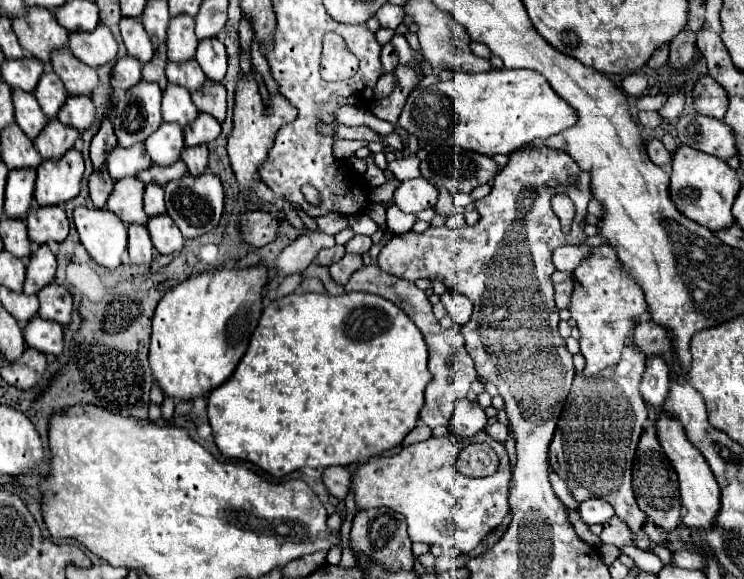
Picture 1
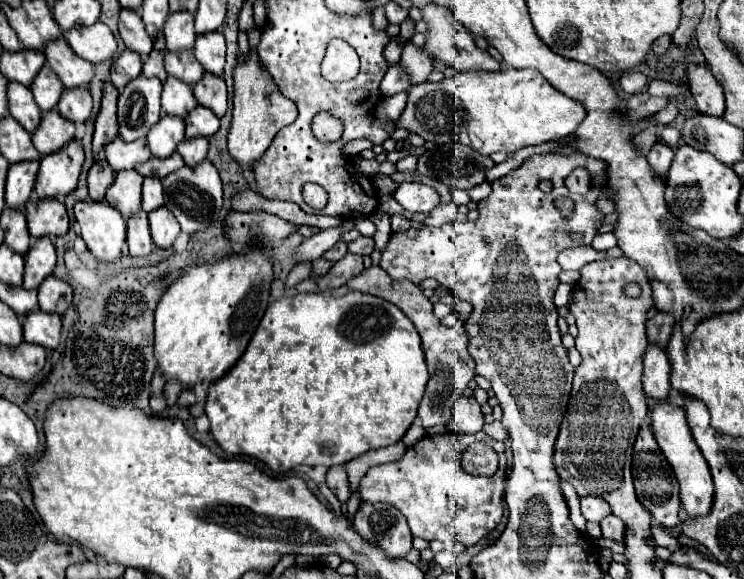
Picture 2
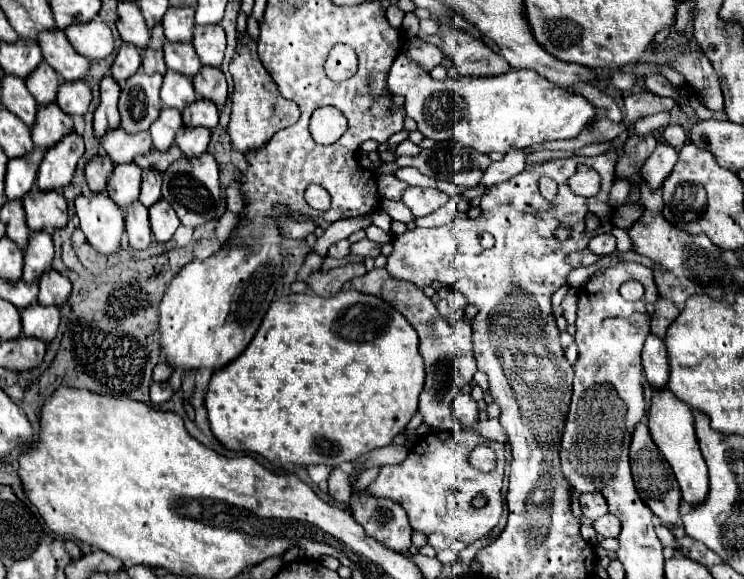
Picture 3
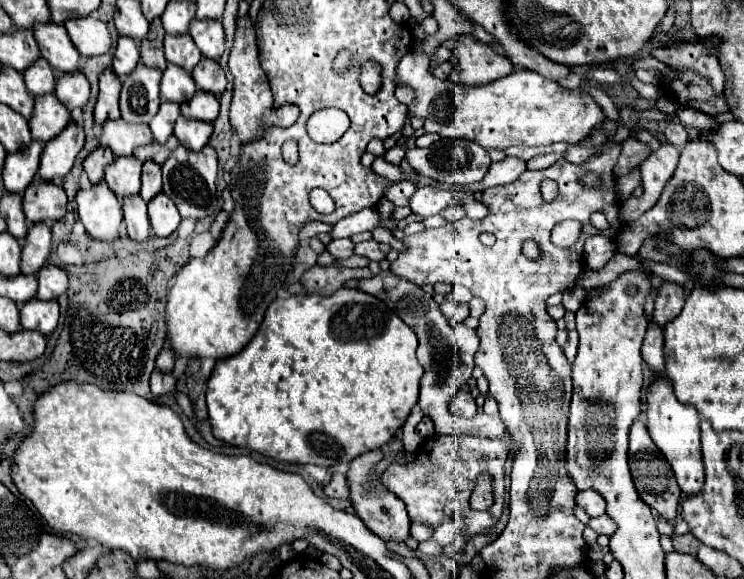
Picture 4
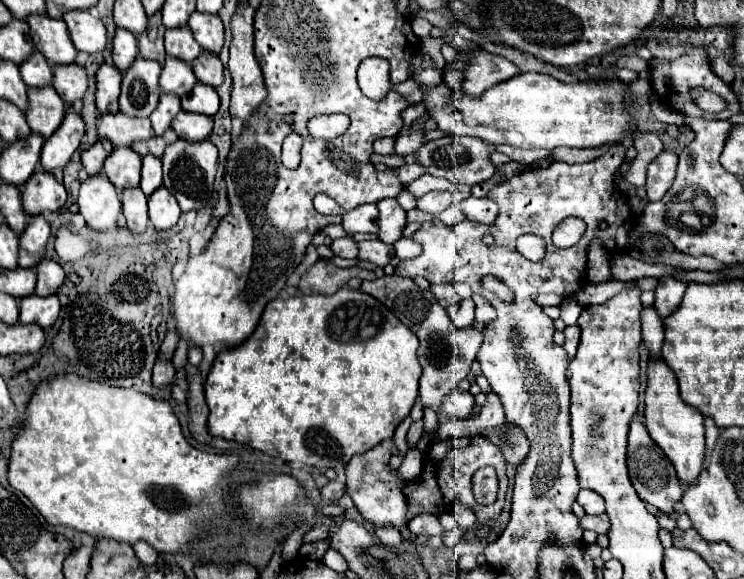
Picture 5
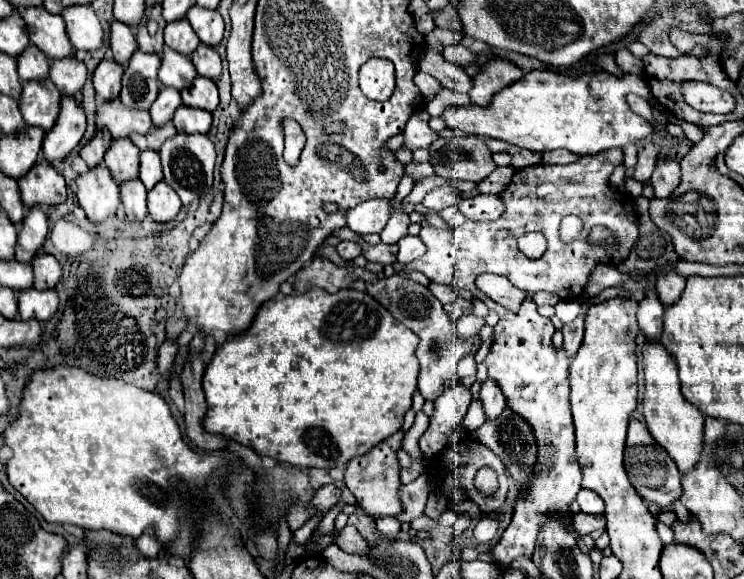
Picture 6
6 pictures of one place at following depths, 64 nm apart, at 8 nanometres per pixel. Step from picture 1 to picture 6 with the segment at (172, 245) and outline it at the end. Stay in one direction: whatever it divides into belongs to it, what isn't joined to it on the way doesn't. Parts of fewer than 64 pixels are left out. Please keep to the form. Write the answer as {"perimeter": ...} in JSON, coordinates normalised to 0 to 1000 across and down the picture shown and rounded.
{"perimeter":[[[215,314],[210,318],[210,325],[204,325],[204,332],[199,332],[199,366],[207,377],[207,383],[223,387],[234,380],[242,359],[242,342],[237,339],[237,332],[231,332],[231,325],[226,325],[226,318]]]}

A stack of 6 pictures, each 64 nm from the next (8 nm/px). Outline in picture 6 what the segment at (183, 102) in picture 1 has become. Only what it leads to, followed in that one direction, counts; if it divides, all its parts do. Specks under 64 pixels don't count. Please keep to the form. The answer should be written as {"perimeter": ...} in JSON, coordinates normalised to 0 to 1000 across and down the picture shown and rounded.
{"perimeter":[[[220,83],[218,114],[212,121],[212,138],[218,149],[231,149],[237,155],[247,155],[258,145],[263,135],[263,121],[253,97],[242,97],[239,90],[231,90],[231,83]]]}

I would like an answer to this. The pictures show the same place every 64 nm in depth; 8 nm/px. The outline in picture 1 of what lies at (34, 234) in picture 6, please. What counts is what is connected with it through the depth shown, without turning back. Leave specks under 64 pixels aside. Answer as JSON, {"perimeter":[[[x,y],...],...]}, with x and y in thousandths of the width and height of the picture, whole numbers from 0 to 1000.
{"perimeter":[[[62,421],[51,425],[35,463],[32,508],[38,511],[51,508],[59,494],[65,494],[73,484],[73,473],[75,473],[75,442],[67,435]]]}

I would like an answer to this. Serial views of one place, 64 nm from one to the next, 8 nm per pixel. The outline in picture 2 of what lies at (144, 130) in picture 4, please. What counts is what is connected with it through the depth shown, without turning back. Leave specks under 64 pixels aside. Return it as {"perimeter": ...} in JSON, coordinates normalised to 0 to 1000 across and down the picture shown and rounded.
{"perimeter":[[[156,238],[151,249],[140,252],[140,263],[142,263],[142,276],[153,301],[159,301],[164,294],[180,294],[183,283],[199,280],[204,269],[199,263],[199,249],[194,238],[172,245],[172,249],[167,249],[167,242]]]}

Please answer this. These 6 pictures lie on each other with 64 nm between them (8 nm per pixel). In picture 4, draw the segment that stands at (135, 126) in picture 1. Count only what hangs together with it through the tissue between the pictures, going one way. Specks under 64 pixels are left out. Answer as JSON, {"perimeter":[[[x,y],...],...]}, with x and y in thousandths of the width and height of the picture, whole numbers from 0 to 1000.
{"perimeter":[[[185,111],[164,142],[161,159],[161,193],[167,211],[199,214],[215,183],[215,138],[218,124],[210,117],[194,117]]]}

